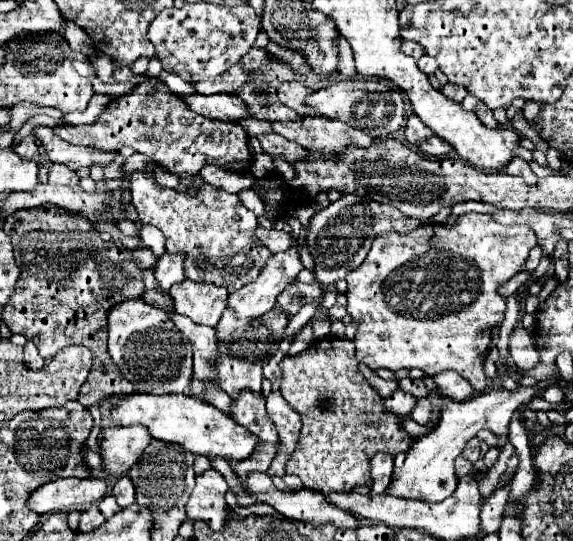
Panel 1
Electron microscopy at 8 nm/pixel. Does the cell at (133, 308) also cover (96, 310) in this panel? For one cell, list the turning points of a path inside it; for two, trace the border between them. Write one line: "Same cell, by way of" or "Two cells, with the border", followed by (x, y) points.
Two cells, with the border (134, 388), (132, 383), (120, 373), (118, 366), (112, 361), (108, 353), (108, 315), (120, 303), (128, 299), (142, 298)

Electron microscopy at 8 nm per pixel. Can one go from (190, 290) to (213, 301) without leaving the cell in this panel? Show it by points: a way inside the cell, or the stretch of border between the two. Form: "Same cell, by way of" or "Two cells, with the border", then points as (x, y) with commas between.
Same cell, by way of (199, 299)

